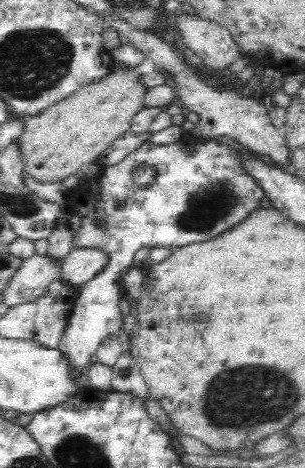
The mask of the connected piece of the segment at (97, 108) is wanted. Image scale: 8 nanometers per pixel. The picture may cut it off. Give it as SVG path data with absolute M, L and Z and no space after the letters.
M112 67L111 73L101 82L85 85L41 114L25 118L24 132L17 142L24 175L41 183L61 183L71 175L78 176L80 170L88 164L100 163L103 153L131 127L133 117L144 108L143 95L147 90L148 88L140 83L140 75L135 72L135 68Z

